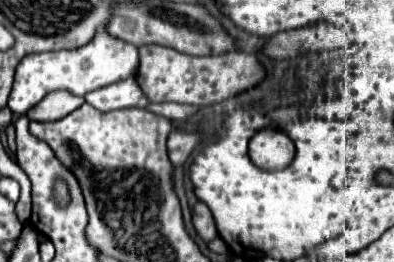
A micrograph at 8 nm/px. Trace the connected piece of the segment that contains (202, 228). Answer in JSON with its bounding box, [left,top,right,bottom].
[193,202,217,242]

